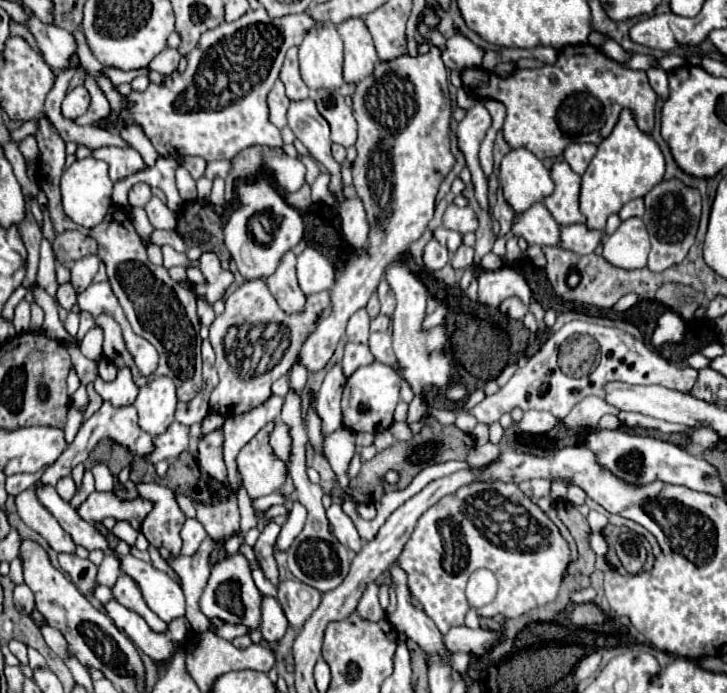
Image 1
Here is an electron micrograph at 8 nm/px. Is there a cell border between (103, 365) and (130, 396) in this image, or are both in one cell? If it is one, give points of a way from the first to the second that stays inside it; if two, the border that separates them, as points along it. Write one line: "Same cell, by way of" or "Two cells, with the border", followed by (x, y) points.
Two cells, with the border (98, 374), (100, 375), (100, 379), (102, 379), (105, 383), (111, 382), (112, 380), (116, 379), (117, 367)

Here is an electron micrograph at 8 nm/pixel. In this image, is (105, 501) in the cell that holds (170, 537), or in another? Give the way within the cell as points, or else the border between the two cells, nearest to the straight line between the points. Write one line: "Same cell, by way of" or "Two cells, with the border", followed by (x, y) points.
Two cells, with the border (139, 495), (153, 502), (153, 510), (146, 516), (142, 530)

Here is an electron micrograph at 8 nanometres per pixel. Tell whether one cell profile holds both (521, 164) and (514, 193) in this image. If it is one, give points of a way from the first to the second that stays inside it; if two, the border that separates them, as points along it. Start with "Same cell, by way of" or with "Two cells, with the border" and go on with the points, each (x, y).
Same cell, by way of (518, 179)

